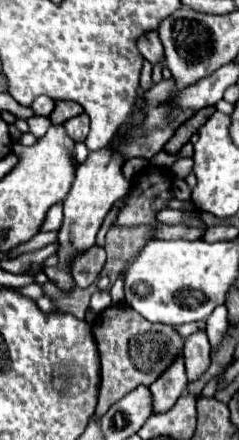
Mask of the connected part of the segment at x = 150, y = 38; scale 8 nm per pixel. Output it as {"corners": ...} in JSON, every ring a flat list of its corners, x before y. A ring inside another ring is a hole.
{"corners":[[153,29,153,31,147,31,143,33,139,39,137,39,137,49,139,53,151,61,151,63,157,63,163,59,163,45,161,45,161,39,159,39,159,33]]}

